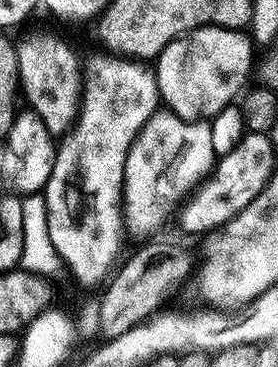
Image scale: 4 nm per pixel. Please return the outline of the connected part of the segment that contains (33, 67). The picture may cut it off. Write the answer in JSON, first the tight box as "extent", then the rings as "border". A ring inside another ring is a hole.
{"extent":[18,39,85,137],"border":[[[29,39],[19,43],[18,84],[21,93],[27,97],[26,106],[45,123],[51,136],[63,137],[74,128],[79,118],[79,108],[83,101],[83,81],[85,71],[79,68],[79,59],[69,44],[59,39]]]}

